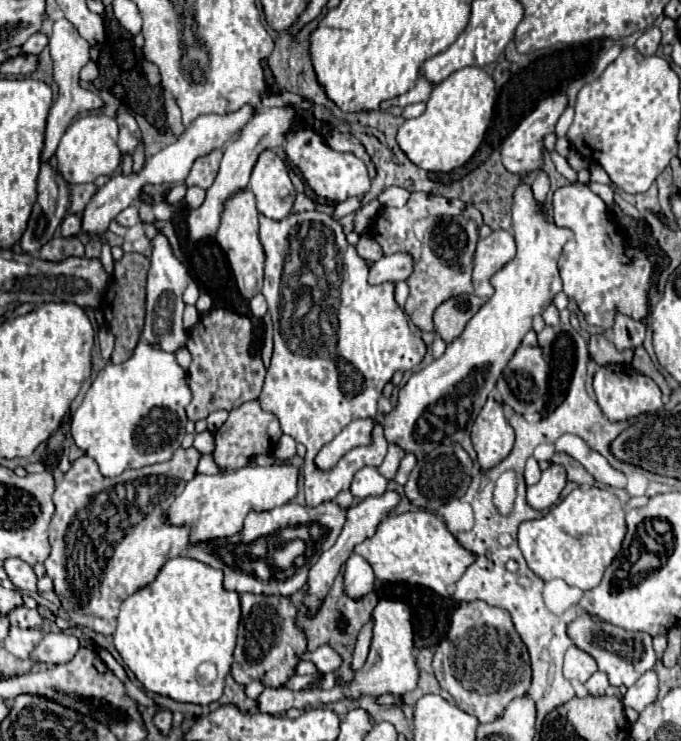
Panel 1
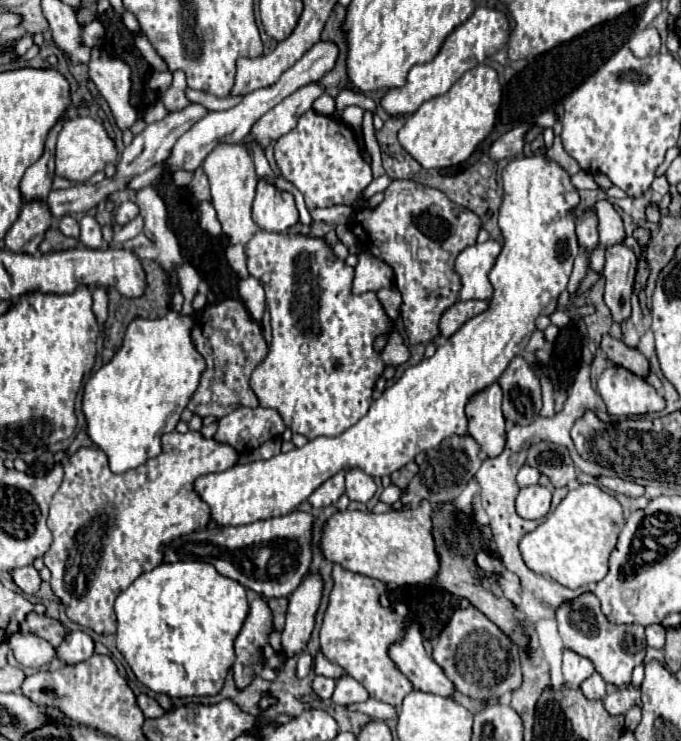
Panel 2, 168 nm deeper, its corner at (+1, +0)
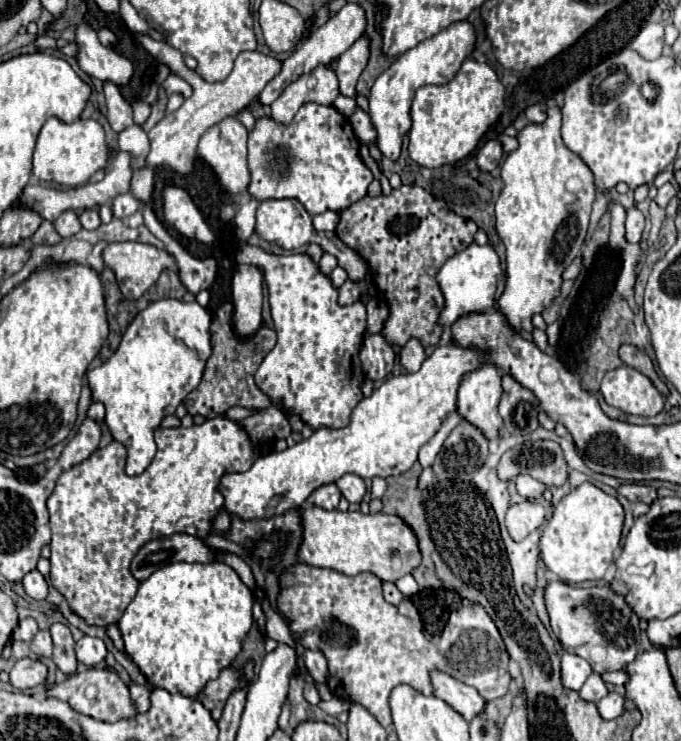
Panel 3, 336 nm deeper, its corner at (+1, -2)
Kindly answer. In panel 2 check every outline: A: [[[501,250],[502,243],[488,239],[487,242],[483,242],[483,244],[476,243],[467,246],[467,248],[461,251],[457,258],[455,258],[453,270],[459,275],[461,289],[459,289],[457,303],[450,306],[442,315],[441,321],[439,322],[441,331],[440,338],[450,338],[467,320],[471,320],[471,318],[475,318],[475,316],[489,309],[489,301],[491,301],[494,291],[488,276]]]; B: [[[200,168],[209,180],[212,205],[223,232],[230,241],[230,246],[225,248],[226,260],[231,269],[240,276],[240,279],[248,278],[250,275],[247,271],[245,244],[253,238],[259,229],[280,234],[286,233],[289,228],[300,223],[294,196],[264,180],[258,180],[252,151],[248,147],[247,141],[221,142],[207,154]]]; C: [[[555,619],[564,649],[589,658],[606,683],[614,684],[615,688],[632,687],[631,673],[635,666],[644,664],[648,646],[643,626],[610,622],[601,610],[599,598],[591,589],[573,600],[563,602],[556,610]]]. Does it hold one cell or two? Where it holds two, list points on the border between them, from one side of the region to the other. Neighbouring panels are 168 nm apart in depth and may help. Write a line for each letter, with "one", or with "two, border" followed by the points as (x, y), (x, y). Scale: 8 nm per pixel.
A: two, border (458, 301), (467, 299), (486, 299), (488, 301)
B: two, border (258, 180), (251, 206), (251, 217), (259, 228)
C: one

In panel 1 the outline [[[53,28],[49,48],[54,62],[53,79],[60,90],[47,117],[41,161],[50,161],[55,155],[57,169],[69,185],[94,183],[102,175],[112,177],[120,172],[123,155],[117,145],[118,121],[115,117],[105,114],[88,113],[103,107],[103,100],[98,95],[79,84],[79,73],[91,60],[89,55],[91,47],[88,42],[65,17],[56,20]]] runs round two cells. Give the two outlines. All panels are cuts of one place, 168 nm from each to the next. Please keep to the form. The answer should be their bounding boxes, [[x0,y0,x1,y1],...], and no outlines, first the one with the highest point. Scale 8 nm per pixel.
[[41,17,103,161],[56,113,122,185]]

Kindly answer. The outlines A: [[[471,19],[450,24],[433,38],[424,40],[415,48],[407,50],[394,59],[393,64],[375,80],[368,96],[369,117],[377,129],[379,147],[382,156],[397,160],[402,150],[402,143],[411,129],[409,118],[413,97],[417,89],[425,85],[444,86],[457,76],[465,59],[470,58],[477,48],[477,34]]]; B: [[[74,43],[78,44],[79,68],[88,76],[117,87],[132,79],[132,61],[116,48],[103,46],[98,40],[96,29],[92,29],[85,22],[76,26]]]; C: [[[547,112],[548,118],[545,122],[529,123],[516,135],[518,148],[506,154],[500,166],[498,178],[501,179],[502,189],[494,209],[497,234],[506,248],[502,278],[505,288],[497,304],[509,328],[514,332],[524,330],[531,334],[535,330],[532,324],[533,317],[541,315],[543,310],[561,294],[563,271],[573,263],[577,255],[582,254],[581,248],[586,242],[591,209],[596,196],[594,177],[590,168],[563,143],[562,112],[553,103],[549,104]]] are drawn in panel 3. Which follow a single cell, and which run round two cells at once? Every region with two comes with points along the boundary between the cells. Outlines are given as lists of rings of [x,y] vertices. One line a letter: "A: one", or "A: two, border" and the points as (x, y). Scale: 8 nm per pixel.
A: one
B: one
C: one

